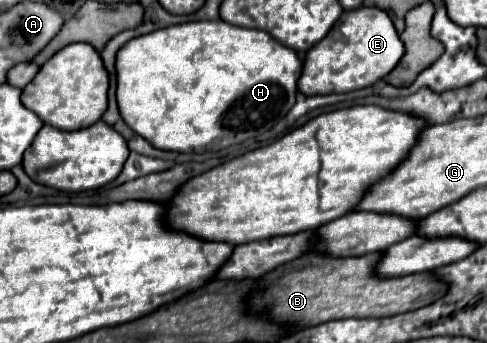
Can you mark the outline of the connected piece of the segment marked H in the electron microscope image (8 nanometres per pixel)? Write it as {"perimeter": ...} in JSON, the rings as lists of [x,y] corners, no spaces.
{"perimeter":[[[199,20],[199,22],[185,22],[169,28],[161,28],[157,32],[143,34],[139,38],[129,40],[121,50],[119,56],[115,58],[115,70],[117,70],[117,104],[121,118],[129,128],[133,128],[139,136],[145,136],[149,144],[161,150],[173,150],[173,152],[217,152],[223,148],[229,148],[233,144],[239,144],[243,140],[255,138],[267,130],[271,130],[295,104],[295,92],[297,92],[297,80],[301,76],[301,60],[299,56],[281,44],[273,40],[269,34],[261,30],[251,30],[251,28],[241,28],[227,24],[223,20]]]}

